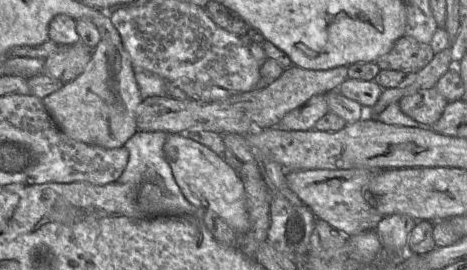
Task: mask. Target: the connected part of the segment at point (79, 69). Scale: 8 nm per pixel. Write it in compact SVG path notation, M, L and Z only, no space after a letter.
M80 41L64 45L45 59L43 74L67 84L84 71L92 53L93 49Z

